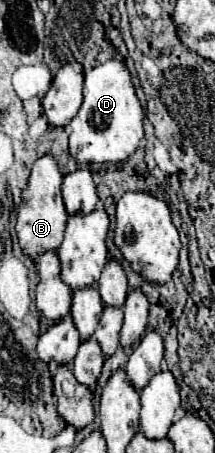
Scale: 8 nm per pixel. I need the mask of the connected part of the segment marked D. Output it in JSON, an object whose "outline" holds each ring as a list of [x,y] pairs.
{"outline":[[[106,61],[84,75],[84,101],[78,115],[68,125],[70,155],[78,165],[122,163],[138,149],[144,137],[142,119],[144,111],[126,65],[120,61]]]}

